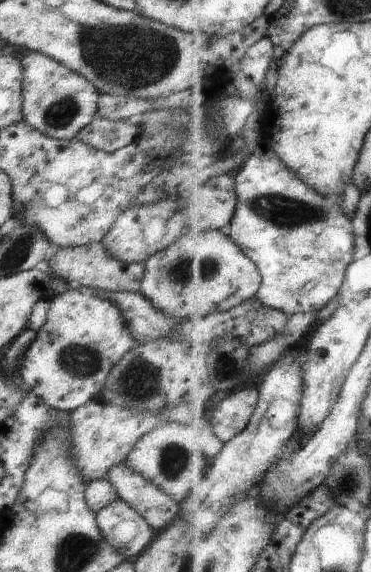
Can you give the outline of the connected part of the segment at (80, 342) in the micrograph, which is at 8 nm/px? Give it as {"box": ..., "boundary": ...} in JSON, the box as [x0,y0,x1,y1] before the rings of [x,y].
{"box":[20,286,137,413],"boundary":[[[70,286],[70,289],[66,289],[64,293],[52,295],[46,321],[24,352],[20,375],[28,389],[45,401],[46,405],[71,413],[77,407],[94,399],[103,388],[110,368],[136,344],[137,341],[129,332],[129,327],[117,305],[110,300],[99,298],[92,289]]]}

